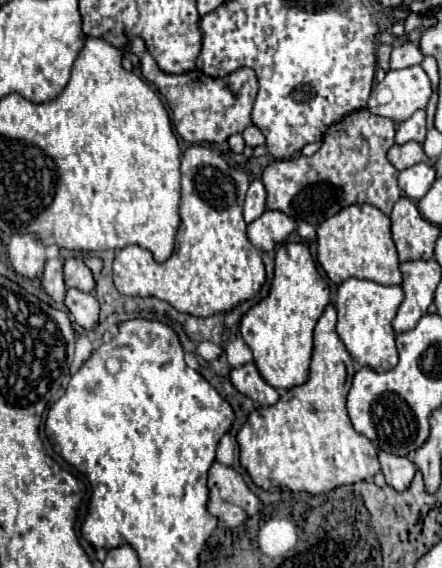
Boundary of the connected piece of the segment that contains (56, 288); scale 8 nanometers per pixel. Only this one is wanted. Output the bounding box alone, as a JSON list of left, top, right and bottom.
[41,259,65,303]

